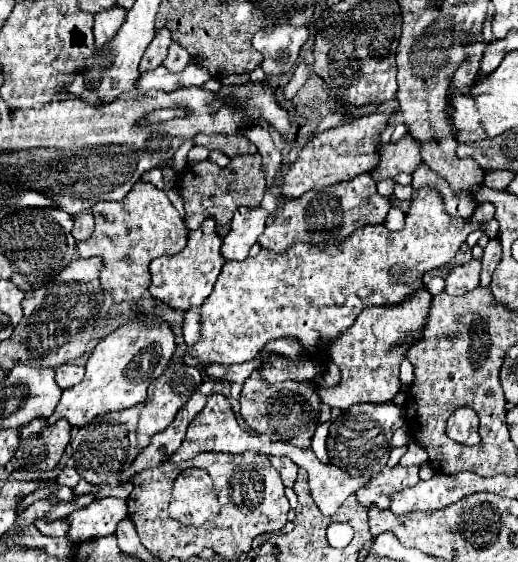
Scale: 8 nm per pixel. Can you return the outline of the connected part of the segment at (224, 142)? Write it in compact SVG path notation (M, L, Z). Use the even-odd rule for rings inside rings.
M198 134L194 138L194 142L198 146L206 146L210 150L220 150L228 158L256 152L256 146L252 142L248 142L248 138L244 138L244 134L230 134L230 136L204 136L204 134Z

